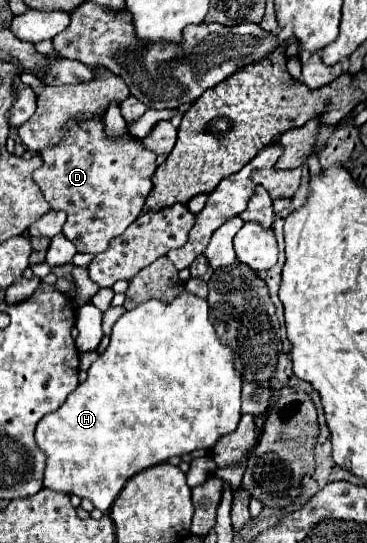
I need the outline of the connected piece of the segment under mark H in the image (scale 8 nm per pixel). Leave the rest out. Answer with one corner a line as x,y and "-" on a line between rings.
182,291
178,297
174,297
168,303
162,299
150,299
142,305
138,305
136,309
126,311
116,321
116,325
112,329
108,349
88,369
88,379
84,383
80,383
72,391
72,395
68,395
66,403
60,409
42,417
38,427
36,427
36,441
48,457
48,465
46,465
46,473
44,473
44,487
48,487
52,491
62,491
62,493
76,493
82,499
86,497
94,503
94,507
98,507
100,511
106,513
112,507
112,503
116,501
118,493
124,489
126,481
130,477
134,477
136,473
140,473
148,467
154,467
158,463
164,463
170,457
192,453
194,449
212,449
222,435
232,433
236,429
240,417
242,417
242,413
240,413
240,385
242,385
242,375
234,369
234,351
228,345
224,345
220,341
220,337
216,335
216,329
208,317
206,299
200,299
194,293

